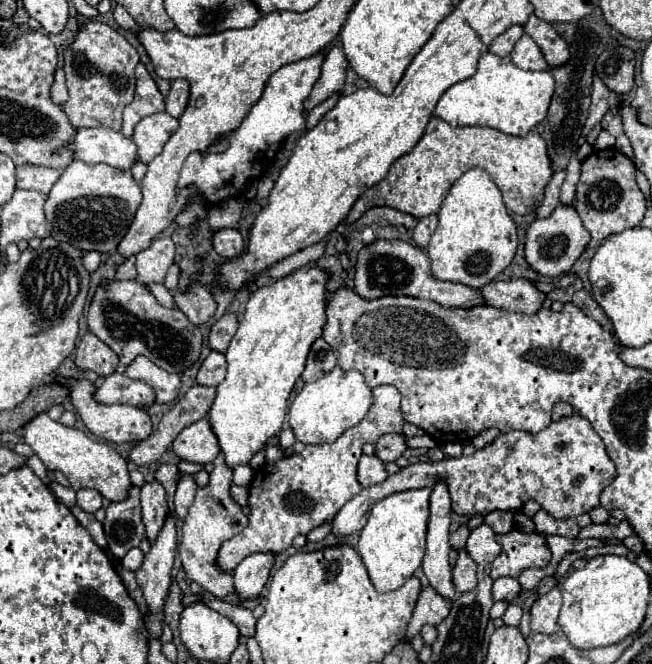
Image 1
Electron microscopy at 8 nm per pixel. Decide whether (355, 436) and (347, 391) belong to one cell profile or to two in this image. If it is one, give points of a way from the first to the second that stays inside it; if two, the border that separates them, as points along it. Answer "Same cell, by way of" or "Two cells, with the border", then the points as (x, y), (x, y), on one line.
Two cells, with the border (306, 445), (334, 442), (344, 431), (358, 425), (368, 414), (370, 407), (372, 407), (372, 388)

